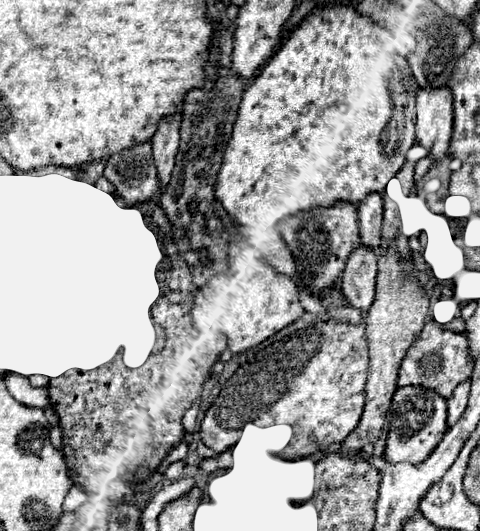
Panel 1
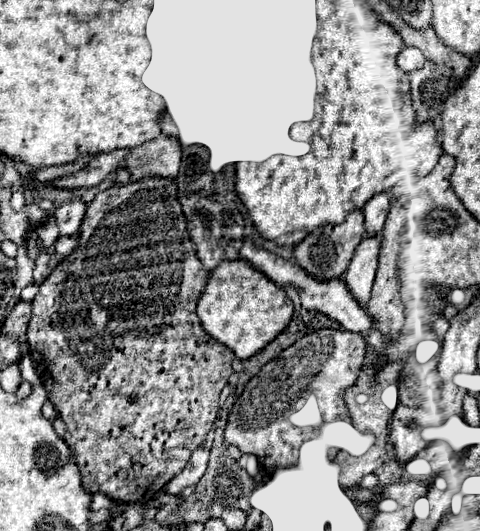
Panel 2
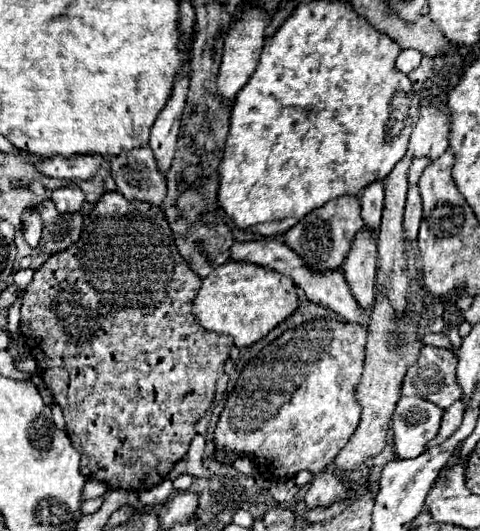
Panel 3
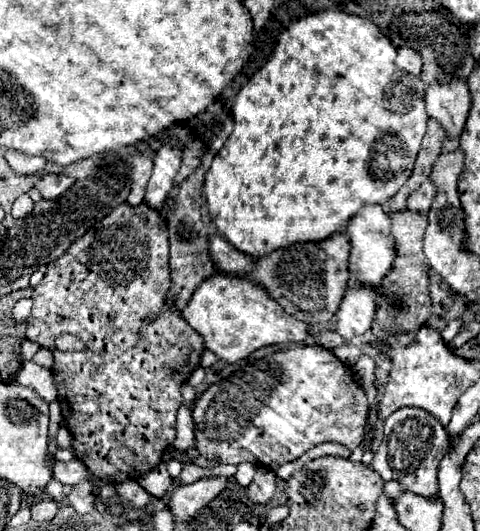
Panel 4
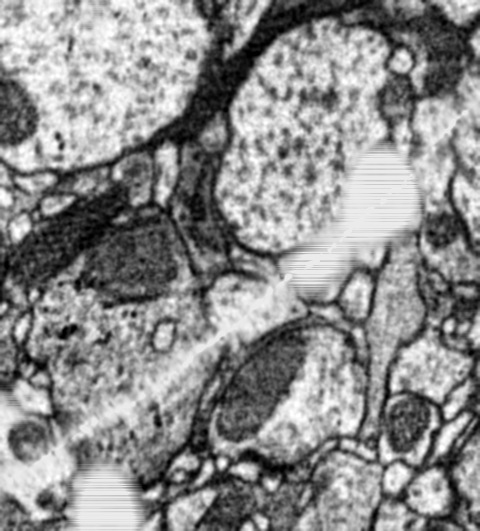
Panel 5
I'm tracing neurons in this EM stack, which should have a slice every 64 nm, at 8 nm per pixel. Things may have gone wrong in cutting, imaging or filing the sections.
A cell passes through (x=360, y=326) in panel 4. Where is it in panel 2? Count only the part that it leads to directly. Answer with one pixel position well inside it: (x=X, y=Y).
(x=360, y=276)

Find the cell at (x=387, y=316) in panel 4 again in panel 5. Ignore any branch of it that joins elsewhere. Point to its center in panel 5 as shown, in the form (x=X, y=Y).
(x=399, y=309)

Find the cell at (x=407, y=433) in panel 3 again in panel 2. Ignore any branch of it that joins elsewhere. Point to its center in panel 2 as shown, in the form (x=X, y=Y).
(x=411, y=430)

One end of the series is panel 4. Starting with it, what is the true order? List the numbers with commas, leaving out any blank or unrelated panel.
4, 5, 1, 3, 2

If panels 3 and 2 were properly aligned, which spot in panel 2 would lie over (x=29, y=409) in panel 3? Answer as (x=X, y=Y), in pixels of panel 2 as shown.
(x=33, y=430)

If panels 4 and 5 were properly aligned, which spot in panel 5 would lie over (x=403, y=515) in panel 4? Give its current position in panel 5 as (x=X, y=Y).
(x=402, y=496)

